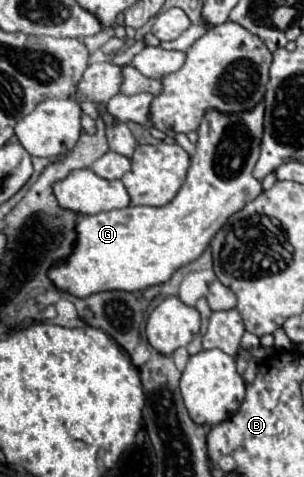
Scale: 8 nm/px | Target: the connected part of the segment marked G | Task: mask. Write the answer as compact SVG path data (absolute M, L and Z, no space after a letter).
M263 102L253 110L233 114L207 110L197 130L199 140L191 156L187 180L173 202L159 208L127 206L81 216L77 224L79 244L75 246L75 256L49 272L55 286L79 298L103 290L137 292L167 282L177 268L197 260L229 216L263 192L261 182L253 176L261 152L263 112Z

